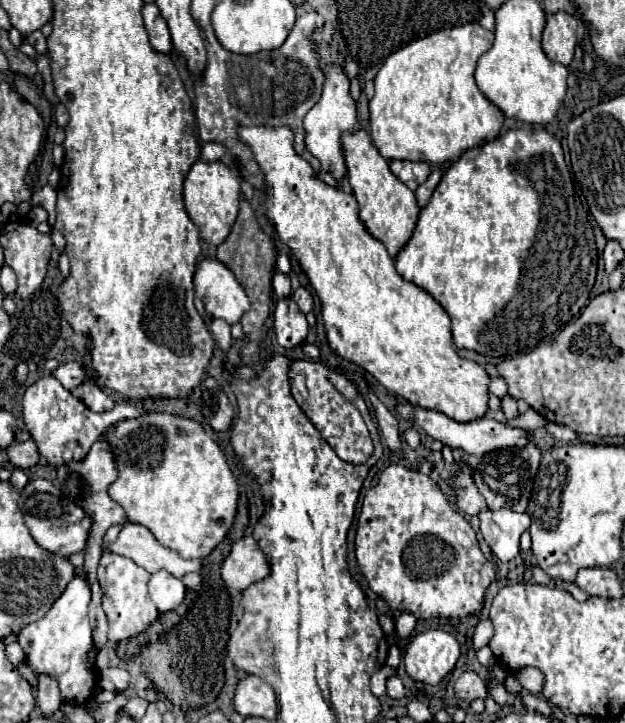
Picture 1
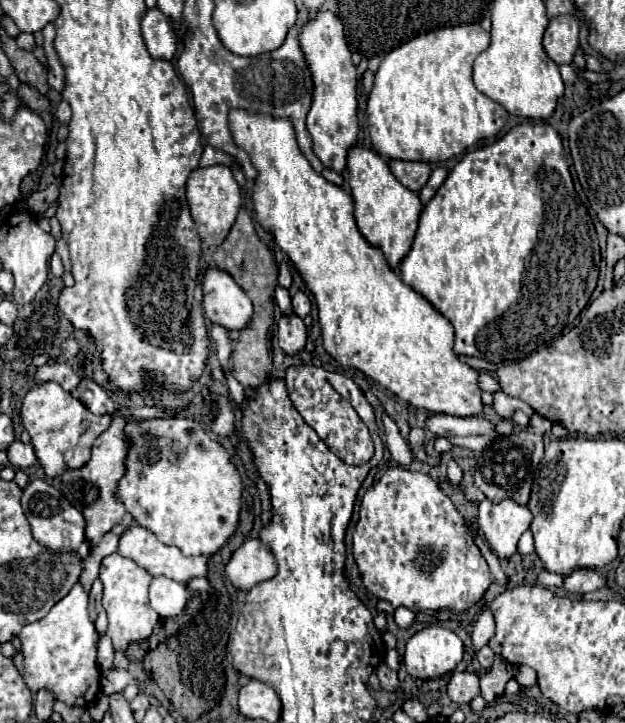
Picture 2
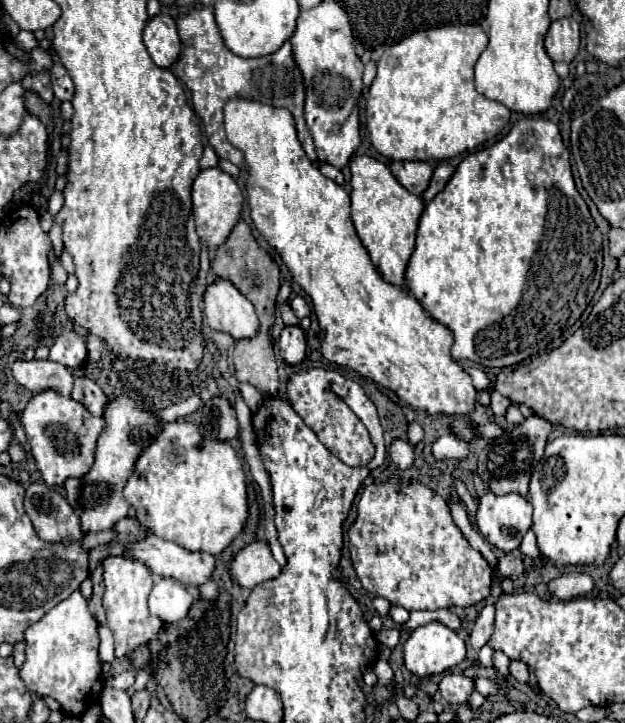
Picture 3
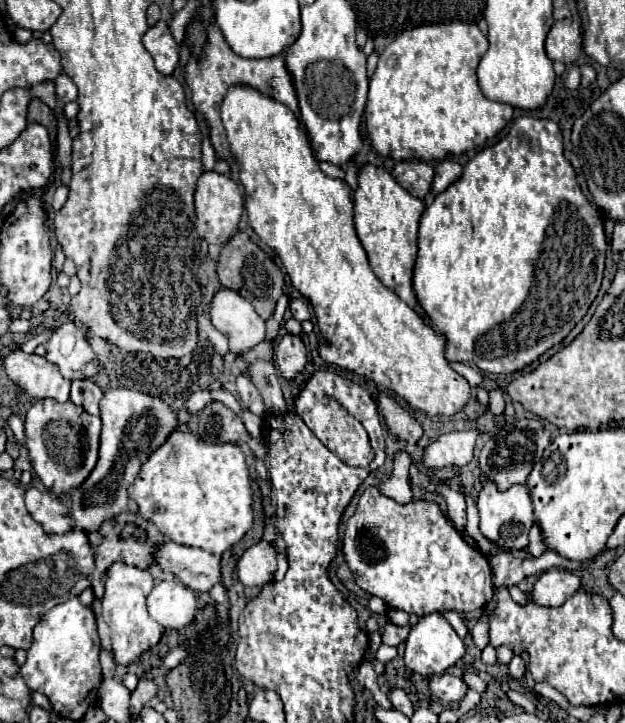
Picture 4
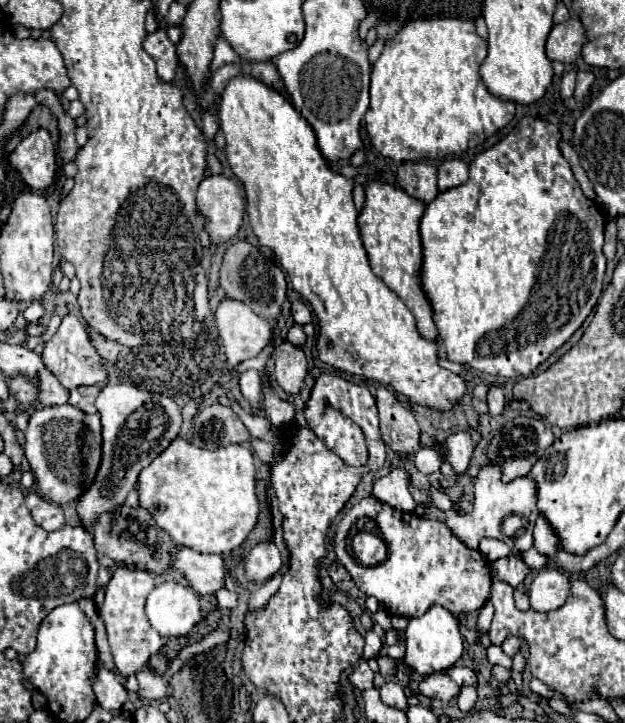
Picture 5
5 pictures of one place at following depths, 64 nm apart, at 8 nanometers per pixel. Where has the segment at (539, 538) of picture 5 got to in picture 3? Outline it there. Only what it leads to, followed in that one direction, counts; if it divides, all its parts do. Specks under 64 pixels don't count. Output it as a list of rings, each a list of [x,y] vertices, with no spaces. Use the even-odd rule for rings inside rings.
[[[528,530],[526,534],[524,534],[524,540],[520,542],[520,554],[524,554],[524,556],[530,556],[530,558],[538,558],[540,556],[540,550],[538,550],[538,546],[536,546],[536,536],[534,536],[534,532],[532,530]]]

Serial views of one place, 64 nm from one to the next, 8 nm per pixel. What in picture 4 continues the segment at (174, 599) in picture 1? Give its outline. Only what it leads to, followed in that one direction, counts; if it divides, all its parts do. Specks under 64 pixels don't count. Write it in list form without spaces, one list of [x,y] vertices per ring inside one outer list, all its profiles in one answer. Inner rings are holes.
[[[162,580],[148,594],[148,612],[164,630],[180,630],[194,620],[196,592],[178,580]]]

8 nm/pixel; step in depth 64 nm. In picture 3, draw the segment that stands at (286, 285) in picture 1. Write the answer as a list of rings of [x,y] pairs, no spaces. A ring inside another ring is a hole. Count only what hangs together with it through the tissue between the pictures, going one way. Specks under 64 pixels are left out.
[[[280,302],[280,304],[278,304],[278,310],[280,310],[280,316],[282,316],[284,324],[288,324],[288,326],[298,324],[298,318],[294,316],[294,312],[292,312],[292,308],[290,308],[288,302]]]

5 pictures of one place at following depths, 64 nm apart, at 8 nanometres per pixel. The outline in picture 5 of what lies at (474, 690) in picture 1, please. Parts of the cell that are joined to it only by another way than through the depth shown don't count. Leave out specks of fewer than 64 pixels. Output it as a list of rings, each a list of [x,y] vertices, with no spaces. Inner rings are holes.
[[[444,672],[444,674],[430,674],[420,682],[420,692],[428,698],[438,698],[438,700],[452,700],[460,694],[460,686]]]

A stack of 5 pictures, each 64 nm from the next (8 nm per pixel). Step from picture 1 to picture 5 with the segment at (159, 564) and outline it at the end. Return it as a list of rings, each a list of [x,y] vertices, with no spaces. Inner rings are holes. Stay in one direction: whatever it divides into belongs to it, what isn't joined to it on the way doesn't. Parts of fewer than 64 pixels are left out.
[[[176,546],[172,568],[178,570],[198,594],[214,594],[224,588],[224,562],[216,554]]]

